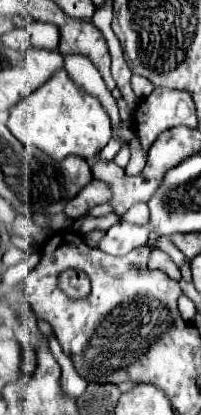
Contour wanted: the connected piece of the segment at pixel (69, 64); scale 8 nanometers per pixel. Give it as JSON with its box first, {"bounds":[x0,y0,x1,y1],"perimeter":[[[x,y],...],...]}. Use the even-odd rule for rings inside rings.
{"bounds":[64,55,120,125],"perimeter":[[[66,55],[66,65],[64,69],[68,71],[70,79],[82,87],[86,93],[90,93],[92,97],[100,99],[100,103],[104,105],[106,113],[112,119],[112,125],[120,123],[120,115],[118,115],[118,107],[116,107],[116,99],[110,95],[108,87],[104,85],[98,69],[94,65],[90,65],[90,61],[86,61],[86,57],[78,57],[78,55]]]}

